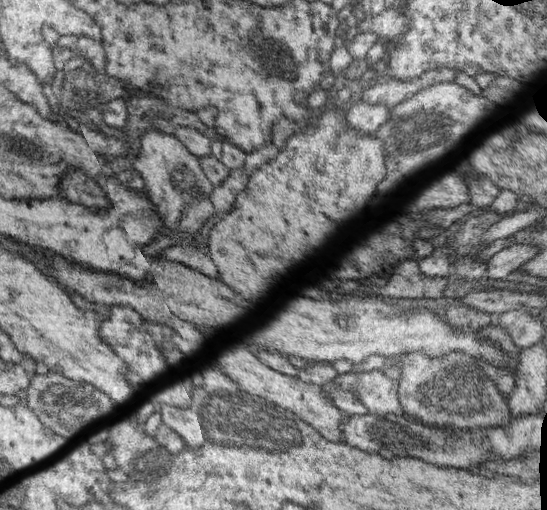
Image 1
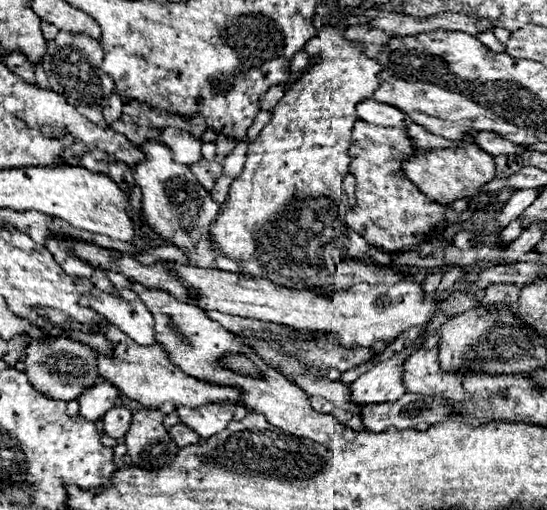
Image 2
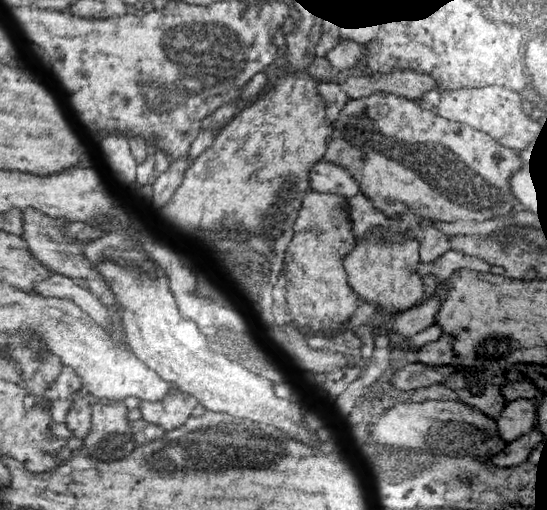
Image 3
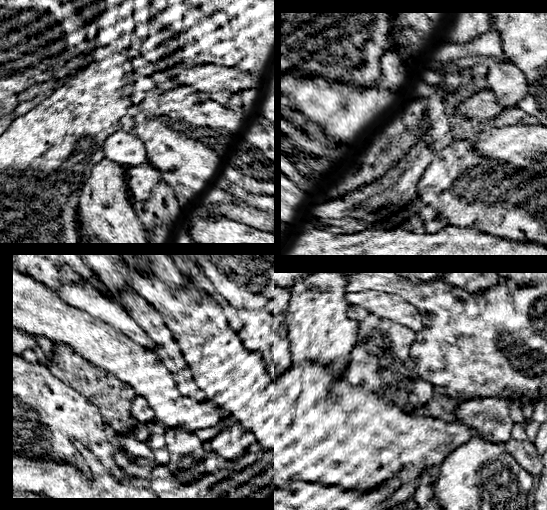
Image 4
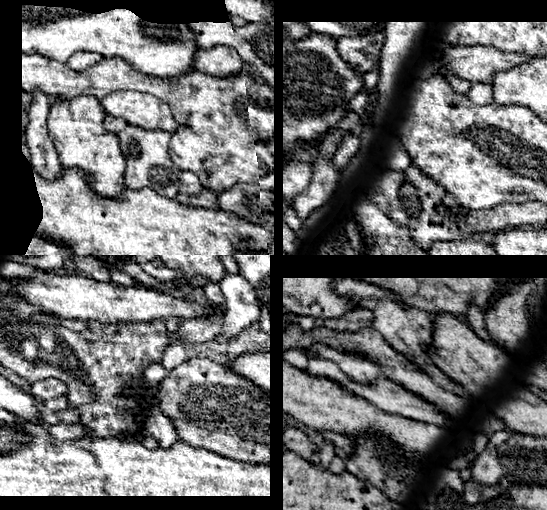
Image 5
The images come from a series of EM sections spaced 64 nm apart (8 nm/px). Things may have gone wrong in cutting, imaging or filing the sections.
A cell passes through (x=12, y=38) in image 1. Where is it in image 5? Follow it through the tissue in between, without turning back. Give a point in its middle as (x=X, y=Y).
(x=78, y=126)

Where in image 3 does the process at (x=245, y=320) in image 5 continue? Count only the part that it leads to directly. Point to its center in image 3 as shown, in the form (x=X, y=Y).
(x=439, y=353)

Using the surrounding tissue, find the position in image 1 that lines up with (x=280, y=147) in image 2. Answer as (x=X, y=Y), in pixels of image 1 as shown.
(x=286, y=189)

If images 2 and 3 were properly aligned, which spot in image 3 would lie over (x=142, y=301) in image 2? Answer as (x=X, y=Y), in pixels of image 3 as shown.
(x=118, y=287)

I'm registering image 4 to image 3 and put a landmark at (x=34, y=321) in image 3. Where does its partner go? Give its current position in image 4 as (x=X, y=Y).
(x=92, y=339)

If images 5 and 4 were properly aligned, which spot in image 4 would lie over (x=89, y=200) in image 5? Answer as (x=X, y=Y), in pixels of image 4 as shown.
(x=309, y=418)

